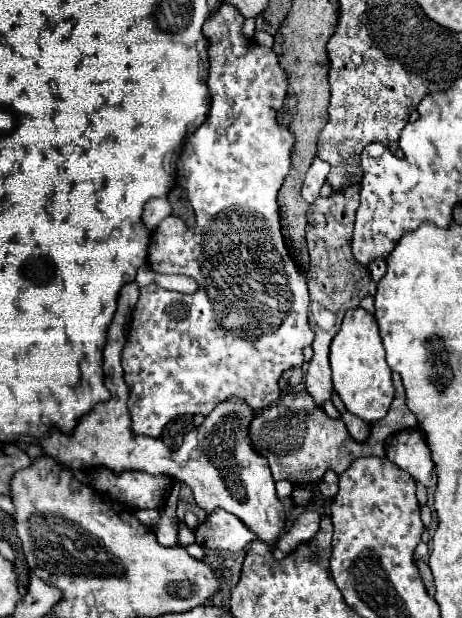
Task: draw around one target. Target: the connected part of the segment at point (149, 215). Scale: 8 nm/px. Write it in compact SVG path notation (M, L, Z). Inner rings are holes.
M160 197L160 199L152 199L152 201L148 201L148 205L144 205L144 217L142 217L142 221L152 231L152 229L156 229L156 225L162 219L166 219L170 215L172 215L172 207L170 207L168 199Z

